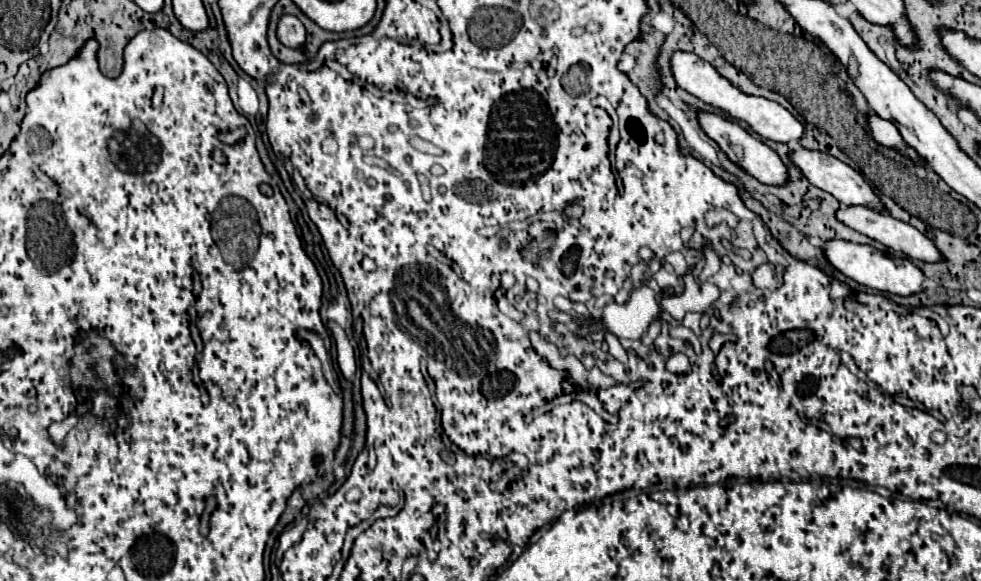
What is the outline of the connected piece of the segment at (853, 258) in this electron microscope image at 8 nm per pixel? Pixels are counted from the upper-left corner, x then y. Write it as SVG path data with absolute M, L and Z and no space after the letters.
M844 239L824 241L822 251L834 269L838 269L842 275L850 277L852 281L856 281L860 285L866 285L870 289L884 291L884 293L896 293L896 295L912 295L912 293L922 291L924 275L908 259L900 259L900 257L894 257L890 253L886 255L886 253L878 251L876 247L860 245L860 243L848 243Z

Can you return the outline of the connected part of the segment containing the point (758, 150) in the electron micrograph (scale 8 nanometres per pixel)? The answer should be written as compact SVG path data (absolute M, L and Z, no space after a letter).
M704 109L696 111L696 119L698 119L700 129L722 149L722 153L734 165L738 165L740 169L744 169L746 173L756 177L760 183L766 183L766 185L782 185L782 183L786 183L788 173L786 173L786 167L784 167L782 159L768 145L764 145L762 141L754 139L748 131L744 131L738 123L728 121L724 117L720 117L718 113L710 113L710 111L704 111Z

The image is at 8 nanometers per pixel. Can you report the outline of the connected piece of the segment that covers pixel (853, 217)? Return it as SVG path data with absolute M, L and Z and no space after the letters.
M840 207L836 211L836 219L840 219L844 225L852 227L854 231L862 233L862 235L868 235L870 239L874 241L880 241L882 245L886 245L888 249L894 249L894 251L900 251L900 253L906 253L908 257L912 259L922 259L922 261L938 261L940 259L940 253L938 249L934 247L934 243L922 235L918 229L914 229L910 223L904 223L904 221L898 221L886 213L880 213L880 211L868 211L868 207Z

